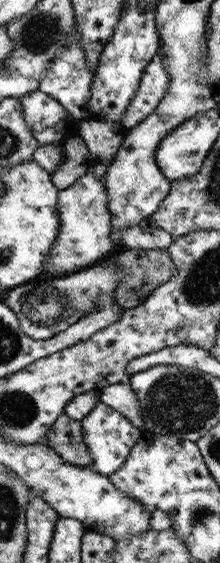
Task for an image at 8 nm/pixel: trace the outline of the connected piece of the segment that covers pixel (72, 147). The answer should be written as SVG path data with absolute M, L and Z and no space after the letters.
M74 133L64 139L64 149L65 149L65 161L62 166L56 170L56 172L51 173L52 179L55 183L55 187L59 190L68 188L72 186L78 178L80 178L84 173L88 172L93 168L92 157L89 154L89 150L85 145L85 141L80 134Z

